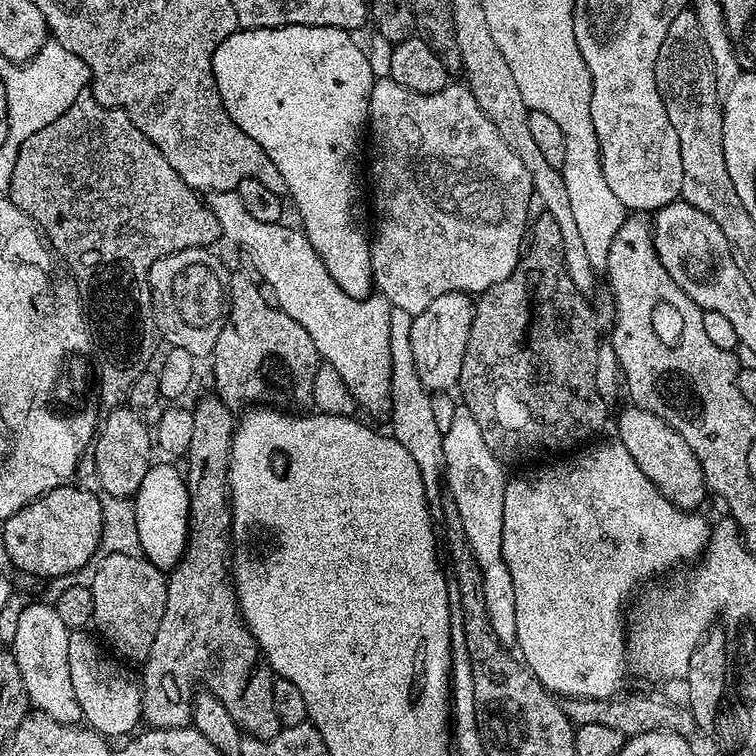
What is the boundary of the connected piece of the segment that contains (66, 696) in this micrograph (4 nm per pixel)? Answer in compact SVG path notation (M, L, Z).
M29 603L18 618L18 630L10 642L11 655L16 657L22 682L26 686L29 705L37 713L54 718L63 724L79 725L82 717L78 698L74 695L74 682L70 682L70 630L58 618L55 607Z

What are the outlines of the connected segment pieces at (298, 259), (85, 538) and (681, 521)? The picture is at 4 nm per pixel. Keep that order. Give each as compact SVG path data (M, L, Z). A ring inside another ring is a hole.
M236 191L211 193L206 203L214 218L218 218L223 239L237 244L239 251L253 255L262 281L273 285L278 293L279 308L310 334L321 361L327 365L314 374L311 407L318 412L350 417L364 409L379 422L391 421L391 302L379 294L365 300L350 298L330 278L330 270L322 266L322 258L318 258L299 227L287 228L284 222L267 224L250 218Z
M65 486L31 500L9 520L3 521L2 539L17 573L55 578L84 568L93 560L100 544L103 521L104 506L97 493L79 486Z
M601 439L581 447L575 454L561 459L559 462L548 462L543 466L532 466L529 472L516 476L504 485L502 498L502 558L506 562L506 570L510 570L510 582L514 582L514 618L516 619L516 644L519 655L542 686L560 698L594 698L595 700L611 700L619 697L624 688L624 664L626 668L626 616L620 611L624 603L632 596L639 580L648 580L651 576L660 576L687 560L696 562L704 555L708 547L710 524L700 517L699 511L683 512L674 506L661 492L654 482L642 474L638 462L630 458L630 450L622 446L619 439Z

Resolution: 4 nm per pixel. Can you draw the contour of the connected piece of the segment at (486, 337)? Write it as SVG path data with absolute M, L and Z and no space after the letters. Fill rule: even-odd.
M545 214L531 225L530 243L510 278L479 293L474 304L473 322L462 358L458 396L463 407L468 408L478 421L486 446L490 446L493 454L508 466L520 464L523 460L540 462L545 458L556 458L587 445L601 435L599 432L603 430L610 412L610 405L599 397L595 388L595 368L602 341L600 320L595 310L577 292L568 292L568 296L556 304L552 292L540 288L540 280L544 280L540 272L556 272L556 256L563 256L561 231L554 218Z

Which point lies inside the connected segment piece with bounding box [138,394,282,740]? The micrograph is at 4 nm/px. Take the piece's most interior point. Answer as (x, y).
(203, 640)

